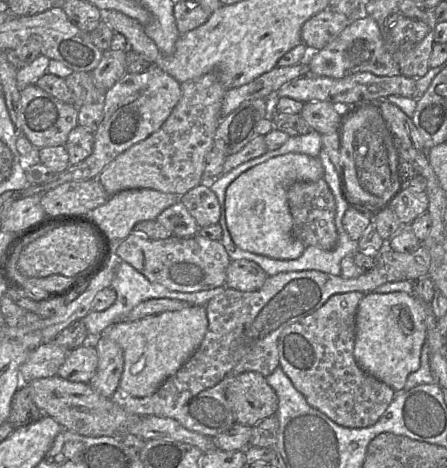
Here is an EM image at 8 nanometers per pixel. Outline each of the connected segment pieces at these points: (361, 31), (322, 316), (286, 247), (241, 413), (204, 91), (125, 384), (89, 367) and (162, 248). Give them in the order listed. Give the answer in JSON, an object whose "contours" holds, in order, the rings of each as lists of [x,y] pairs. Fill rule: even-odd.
{"contours":[[[[365,13],[352,21],[323,49],[311,51],[306,62],[312,76],[343,78],[352,74],[370,72],[378,76],[402,75],[399,65],[387,51],[378,23]]],[[[357,291],[332,295],[314,313],[286,327],[278,339],[279,364],[294,387],[310,406],[348,428],[375,424],[396,395],[392,387],[366,373],[354,357],[356,312],[364,295]]],[[[288,153],[277,156],[243,172],[226,190],[226,223],[233,242],[242,250],[275,258],[293,260],[306,246],[293,235],[293,218],[287,192],[296,182],[317,181],[324,176],[319,157]]],[[[244,372],[236,376],[225,390],[235,422],[253,427],[276,414],[278,397],[259,372]]],[[[211,71],[181,84],[181,98],[164,124],[145,140],[133,145],[111,161],[97,177],[110,195],[129,189],[153,189],[163,193],[184,195],[203,182],[205,160],[215,145],[215,135],[222,114],[226,89],[217,72]]],[[[191,305],[179,311],[163,312],[147,316],[137,321],[122,321],[106,327],[101,336],[119,344],[124,351],[124,367],[119,381],[119,389],[134,397],[152,395],[160,385],[174,375],[188,361],[200,346],[208,329],[205,305]]],[[[93,345],[80,346],[68,353],[57,376],[73,382],[89,383],[98,367],[98,353]]],[[[136,232],[114,245],[115,256],[127,262],[149,281],[161,284],[171,291],[198,292],[226,286],[226,272],[231,262],[220,241],[209,240],[199,233],[192,237],[171,236],[150,239]]]]}

